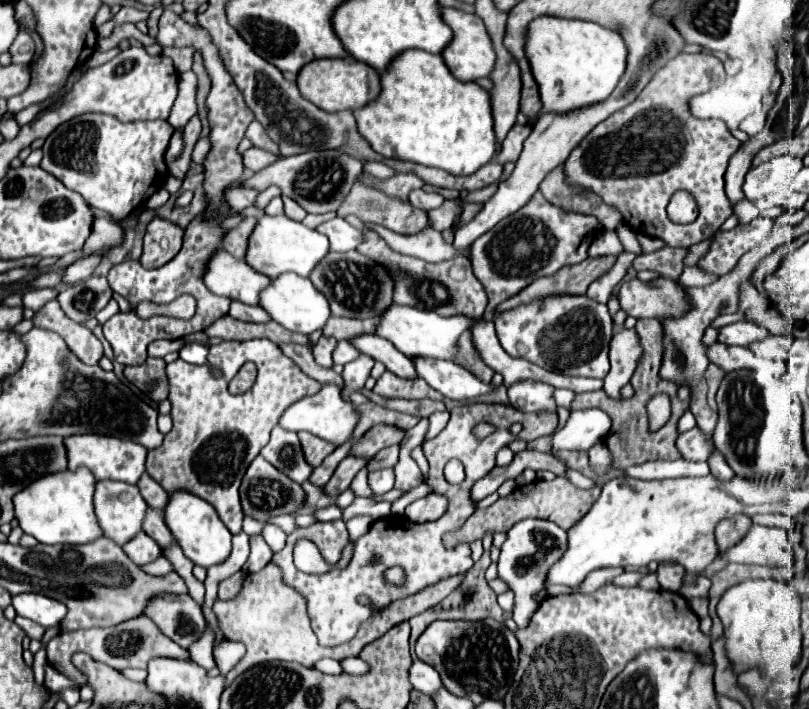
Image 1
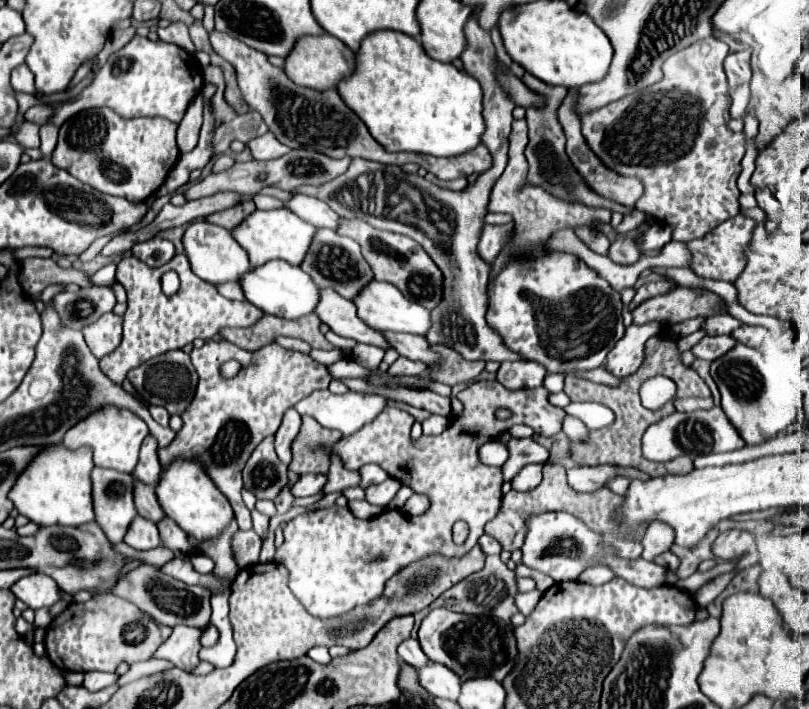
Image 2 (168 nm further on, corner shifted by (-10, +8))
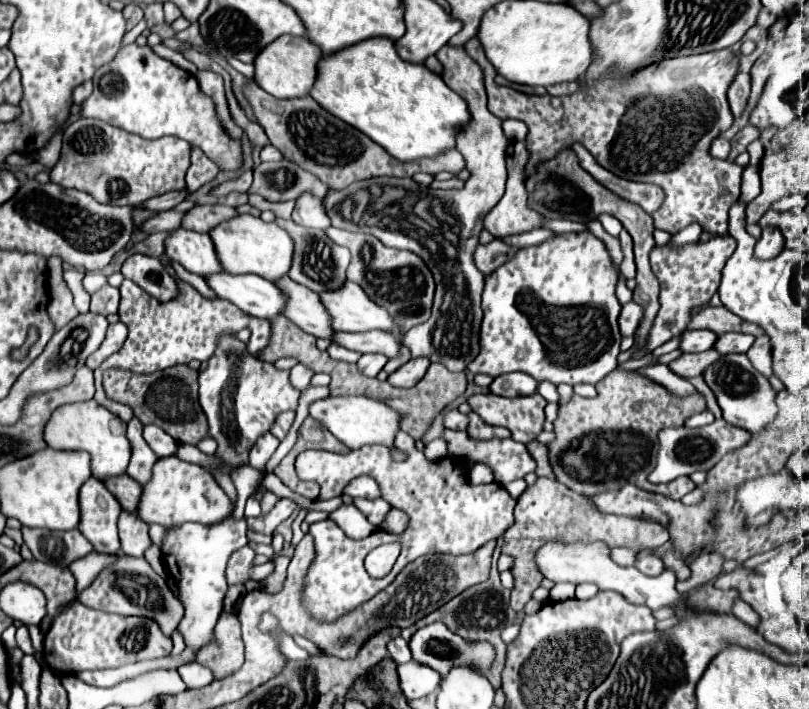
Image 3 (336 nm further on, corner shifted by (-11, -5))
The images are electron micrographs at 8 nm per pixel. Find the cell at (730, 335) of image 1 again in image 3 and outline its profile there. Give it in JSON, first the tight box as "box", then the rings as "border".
{"box":[681,329,717,353],"border":[[[707,329],[701,331],[683,331],[681,335],[681,351],[683,353],[697,353],[697,351],[707,351],[715,345],[717,341],[717,333],[711,333]]]}

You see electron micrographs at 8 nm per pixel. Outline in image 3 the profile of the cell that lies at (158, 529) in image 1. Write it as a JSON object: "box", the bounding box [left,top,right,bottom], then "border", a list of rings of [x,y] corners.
{"box":[105,475,143,515],"border":[[[119,475],[119,477],[105,479],[105,485],[111,493],[115,493],[123,511],[129,511],[129,513],[137,515],[141,493],[143,493],[143,487],[137,481],[133,481],[129,475]]]}

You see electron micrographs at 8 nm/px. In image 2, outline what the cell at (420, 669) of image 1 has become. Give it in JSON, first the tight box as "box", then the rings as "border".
{"box":[398,638,428,668],"border":[[[406,638],[406,640],[402,640],[400,646],[398,646],[398,656],[400,656],[404,662],[412,664],[414,668],[420,668],[422,664],[428,662],[428,656],[422,652],[422,648],[420,648],[420,644],[418,644],[416,638]]]}

